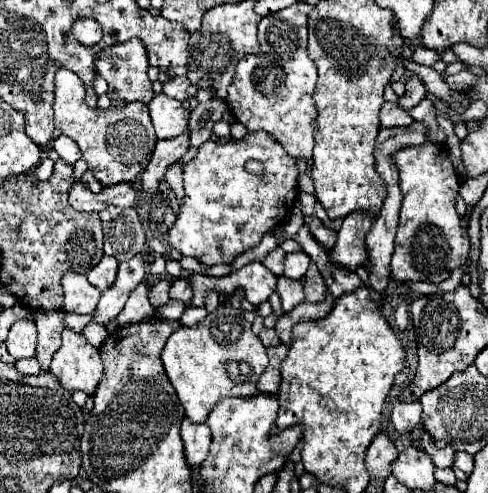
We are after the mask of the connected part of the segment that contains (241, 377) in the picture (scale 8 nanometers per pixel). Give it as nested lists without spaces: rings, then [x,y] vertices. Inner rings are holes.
[[[219,306],[207,314],[203,322],[187,328],[179,326],[161,352],[161,362],[169,382],[173,384],[185,416],[201,424],[221,398],[249,398],[255,394],[259,376],[267,368],[267,354],[261,340],[251,332],[247,322],[235,308]]]

